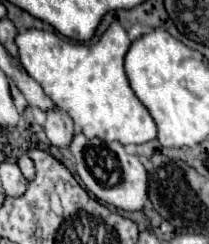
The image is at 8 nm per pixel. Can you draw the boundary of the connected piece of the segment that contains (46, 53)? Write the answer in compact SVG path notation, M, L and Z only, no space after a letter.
M112 22L96 44L66 42L48 30L20 32L16 44L24 70L60 110L70 114L84 136L120 144L146 144L156 138L156 124L132 92L124 74L124 56L132 40L118 22Z

